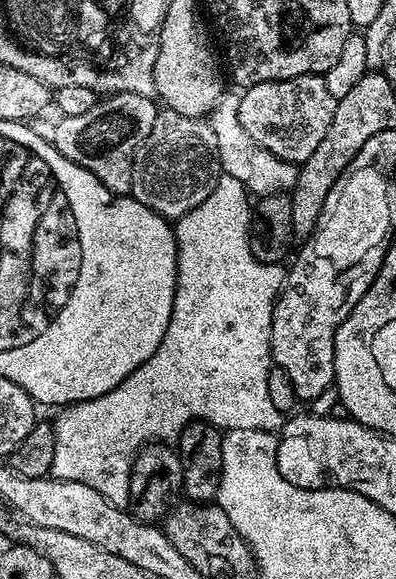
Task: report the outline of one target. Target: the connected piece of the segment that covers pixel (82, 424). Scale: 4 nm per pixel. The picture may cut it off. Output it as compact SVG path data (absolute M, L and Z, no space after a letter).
M224 174L221 175L220 181L214 186L210 198L206 198L206 202L202 202L202 206L194 206L194 210L190 210L190 214L186 214L175 221L176 289L174 290L174 306L170 314L170 322L166 326L166 334L162 338L158 350L154 350L154 354L150 354L150 358L146 358L146 362L142 362L142 366L138 366L138 370L134 370L134 374L126 377L117 388L93 400L67 405L61 411L64 413L57 420L54 420L56 446L51 475L55 479L82 482L86 486L98 490L98 494L105 496L111 504L124 506L128 503L128 484L131 482L132 464L135 462L137 453L149 442L175 441L185 426L193 422L213 424L215 428L228 432L234 430L266 430L267 432L279 433L280 429L283 428L286 416L285 413L280 413L279 406L272 401L272 392L268 389L268 371L273 371L274 368L272 362L272 315L274 314L276 298L279 296L281 288L284 287L286 268L283 263L263 264L258 262L258 258L254 258L252 253L253 215L254 204L250 199L248 188L242 186L242 182L238 182L238 178Z

